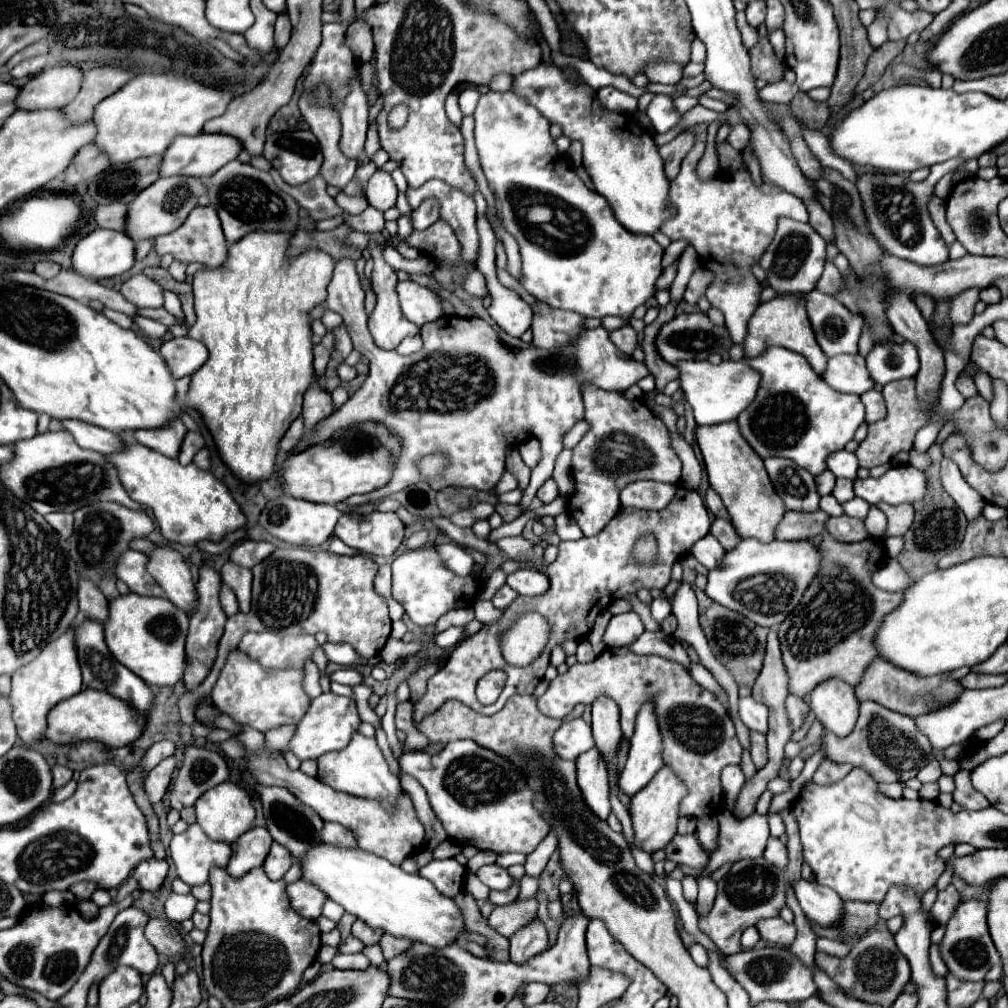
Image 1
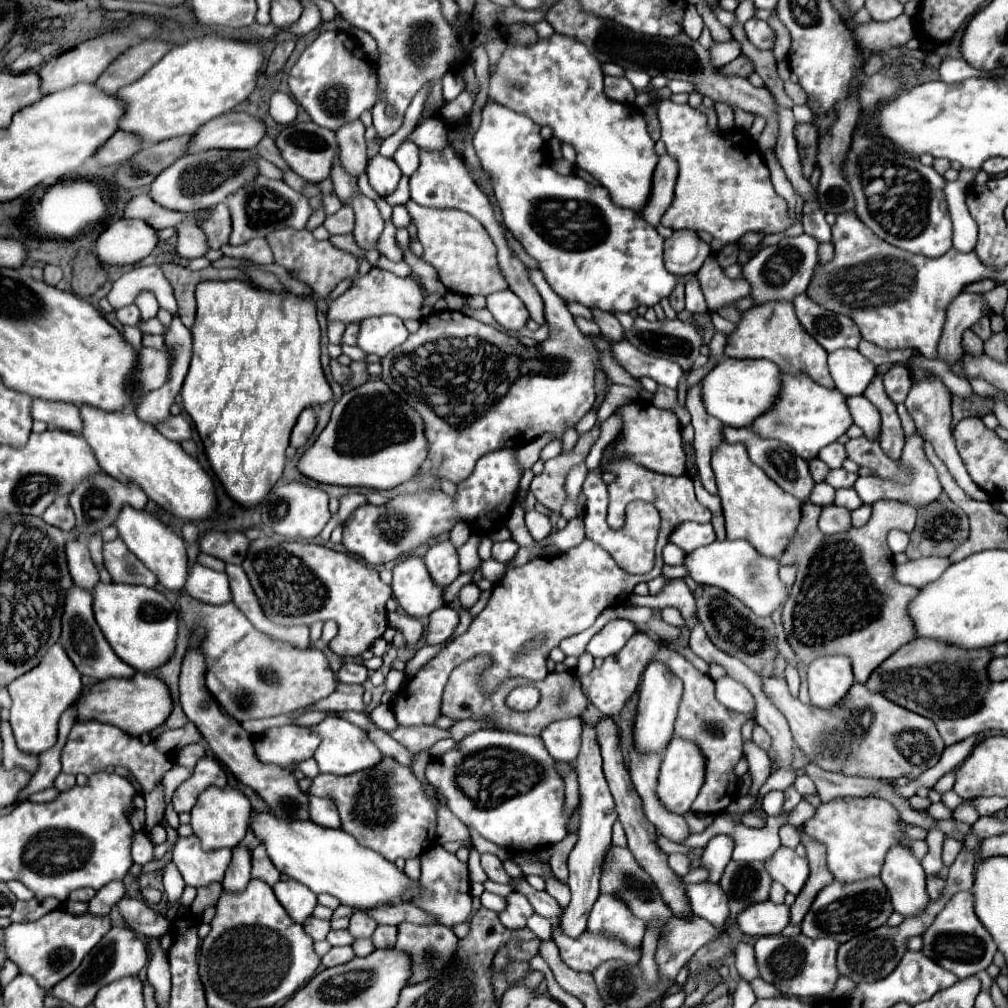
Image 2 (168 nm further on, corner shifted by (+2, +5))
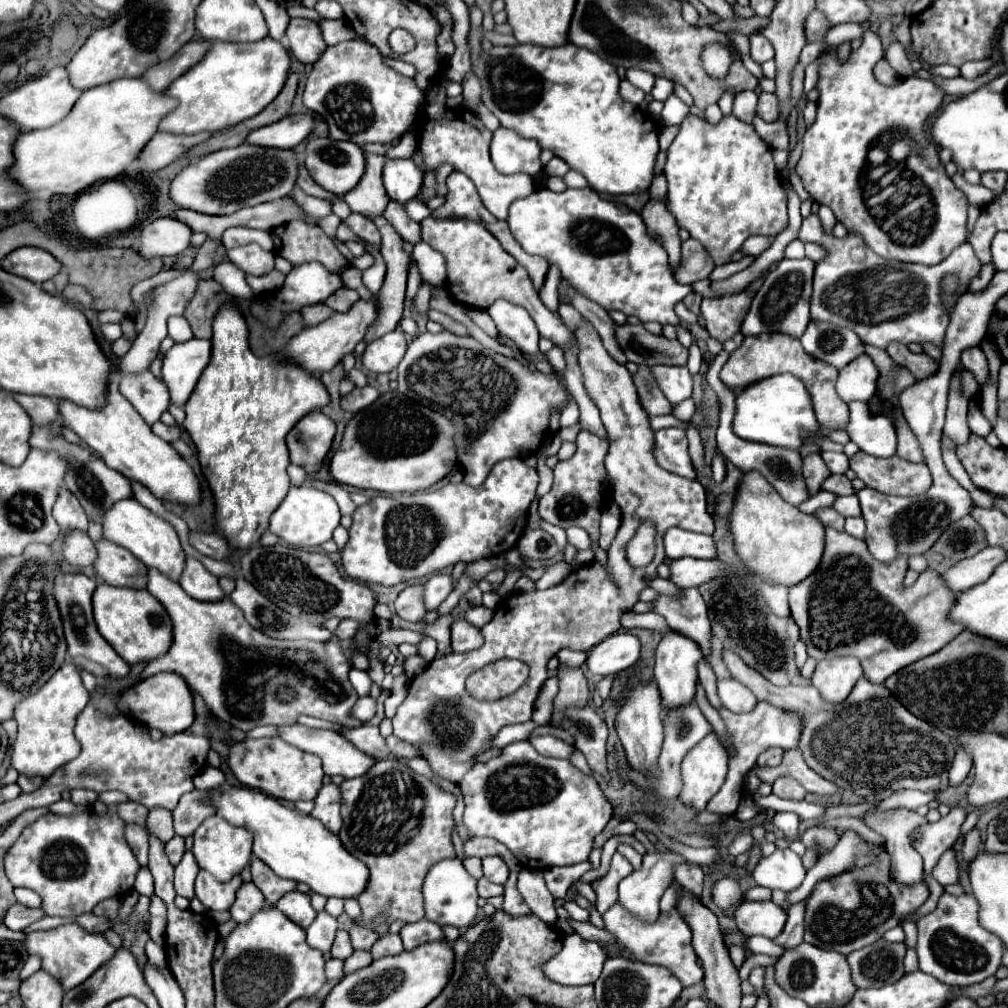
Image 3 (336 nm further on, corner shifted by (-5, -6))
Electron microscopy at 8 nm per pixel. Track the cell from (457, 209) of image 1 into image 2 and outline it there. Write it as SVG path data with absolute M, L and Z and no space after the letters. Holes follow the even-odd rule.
M413 200L407 204L407 212L411 216L411 220L415 222L417 226L417 234L419 234L419 240L425 248L425 262L429 262L437 274L439 274L439 280L445 284L447 290L455 292L455 294L461 294L461 296L475 296L475 294L481 294L481 296L489 296L493 292L499 292L499 290L507 290L507 280L503 278L501 270L499 270L499 262L497 262L497 248L493 244L493 240L489 238L487 230L483 228L481 222L477 222L471 214L465 214L461 210L435 210L435 208L423 208L419 204L415 204Z

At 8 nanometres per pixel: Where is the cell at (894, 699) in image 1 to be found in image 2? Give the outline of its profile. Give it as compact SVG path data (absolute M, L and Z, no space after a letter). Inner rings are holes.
M915 640L889 656L871 674L867 688L871 692L881 692L891 702L931 720L963 718L979 708L987 686L991 686L991 680L987 678L987 662L991 662L991 658L993 648L963 650L961 646L947 646L945 642Z

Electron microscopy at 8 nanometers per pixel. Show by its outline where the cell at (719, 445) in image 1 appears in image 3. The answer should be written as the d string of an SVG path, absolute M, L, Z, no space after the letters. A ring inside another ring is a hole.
M744 471L734 493L730 511L730 531L734 537L734 551L746 567L766 575L766 579L780 585L796 585L806 579L822 557L824 525L814 515L800 513L798 507L786 505L776 489L760 477L758 471Z

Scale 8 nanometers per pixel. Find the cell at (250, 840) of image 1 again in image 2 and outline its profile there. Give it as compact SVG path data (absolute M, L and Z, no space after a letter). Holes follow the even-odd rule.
M245 848L233 850L233 860L225 872L223 890L225 892L241 892L251 880L251 854Z

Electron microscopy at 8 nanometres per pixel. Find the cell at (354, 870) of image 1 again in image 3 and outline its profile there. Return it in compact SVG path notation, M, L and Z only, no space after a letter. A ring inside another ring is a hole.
M228 787L222 793L214 793L216 813L228 823L244 827L254 835L254 855L262 859L278 877L306 883L312 893L324 897L358 899L370 881L368 867L350 855L340 837L330 833L322 823L310 815L298 815L298 811L284 807L274 797L254 791Z

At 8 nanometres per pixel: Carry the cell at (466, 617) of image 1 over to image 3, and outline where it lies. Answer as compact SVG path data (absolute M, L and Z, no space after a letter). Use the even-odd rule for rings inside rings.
M464 619L454 621L452 627L450 627L450 631L452 631L452 651L454 653L472 651L472 649L476 649L476 647L482 645L482 633L480 633L480 629L472 627Z

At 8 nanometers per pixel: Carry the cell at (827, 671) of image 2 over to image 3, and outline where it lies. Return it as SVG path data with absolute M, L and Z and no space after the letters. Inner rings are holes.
M834 657L820 661L812 675L812 685L820 691L826 703L838 705L854 689L856 681L864 675L862 665L854 657Z

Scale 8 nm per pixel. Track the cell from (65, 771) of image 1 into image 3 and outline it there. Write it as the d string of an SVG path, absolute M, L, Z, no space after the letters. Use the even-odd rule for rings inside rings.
M74 789L74 791L70 791L70 799L72 799L72 803L76 803L76 805L92 805L94 801L96 801L96 793L94 791L84 791L84 789Z

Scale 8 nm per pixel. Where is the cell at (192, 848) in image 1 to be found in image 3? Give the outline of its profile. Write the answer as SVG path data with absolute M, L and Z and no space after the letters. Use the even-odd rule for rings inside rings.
M200 869L196 877L196 897L210 911L226 911L234 903L234 895L240 885L242 885L240 875L234 875L230 881L222 883L210 877L208 871Z

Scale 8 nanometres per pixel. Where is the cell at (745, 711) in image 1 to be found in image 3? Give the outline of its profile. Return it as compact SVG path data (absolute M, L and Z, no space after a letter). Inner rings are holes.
M734 679L718 681L718 697L722 705L732 713L750 713L758 703L754 693Z

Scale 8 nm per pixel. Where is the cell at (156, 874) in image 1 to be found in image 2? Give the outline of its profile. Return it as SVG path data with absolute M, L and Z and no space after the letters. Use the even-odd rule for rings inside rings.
M135 832L135 834L133 834L131 854L133 854L133 862L135 862L135 864L141 864L141 866L153 860L153 844L151 844L149 838L145 836L145 832Z

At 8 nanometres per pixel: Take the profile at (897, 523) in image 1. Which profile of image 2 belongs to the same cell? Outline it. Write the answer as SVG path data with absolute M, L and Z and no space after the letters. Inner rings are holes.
M879 500L873 504L871 520L861 528L851 528L843 534L825 536L819 526L821 508L805 502L801 508L801 524L797 528L795 540L789 544L781 562L791 562L797 566L797 578L791 590L791 596L783 608L783 628L787 634L787 642L795 650L797 658L805 664L813 662L819 656L843 654L853 660L853 674L857 682L867 682L871 672L885 662L895 650L909 644L917 638L911 616L907 614L909 602L919 594L919 588L905 586L893 580L893 554L887 546L887 534L891 530L911 532L915 528L915 508L909 504Z

